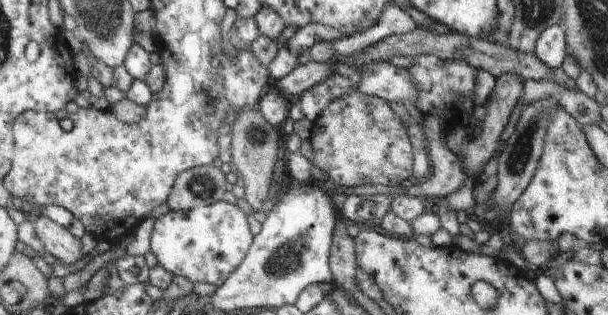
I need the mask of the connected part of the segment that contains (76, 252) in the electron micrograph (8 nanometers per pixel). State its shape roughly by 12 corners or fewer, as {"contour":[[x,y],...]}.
{"contour":[[46,216],[34,223],[45,250],[64,266],[85,254],[81,239]]}

